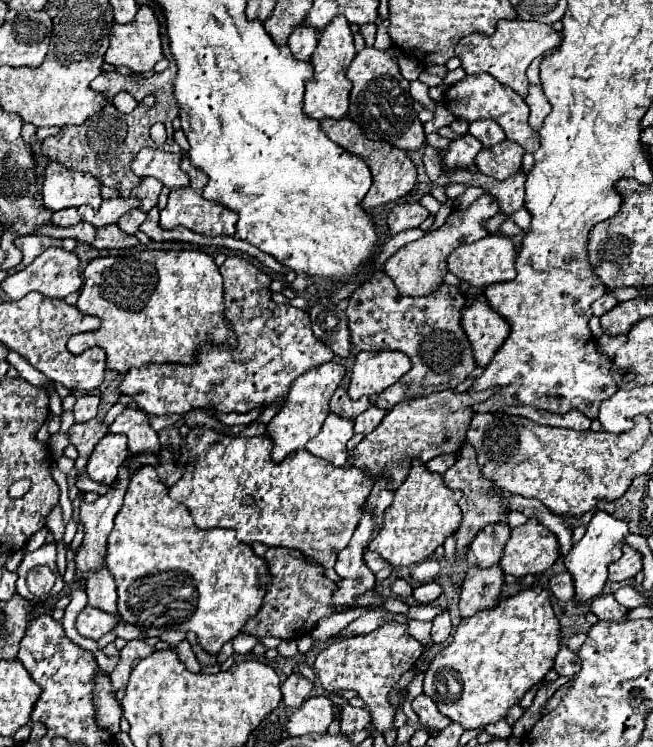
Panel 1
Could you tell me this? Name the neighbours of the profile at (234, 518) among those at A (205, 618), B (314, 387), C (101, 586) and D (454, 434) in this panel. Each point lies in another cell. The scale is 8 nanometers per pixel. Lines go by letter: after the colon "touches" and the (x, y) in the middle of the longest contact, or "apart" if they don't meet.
A: touches (207, 528)
B: touches (273, 450)
C: apart
D: touches (362, 469)

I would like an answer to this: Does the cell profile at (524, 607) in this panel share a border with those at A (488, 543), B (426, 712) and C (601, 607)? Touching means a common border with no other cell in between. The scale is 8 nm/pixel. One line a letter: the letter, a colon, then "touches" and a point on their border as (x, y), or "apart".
A: apart
B: touches (437, 707)
C: apart

